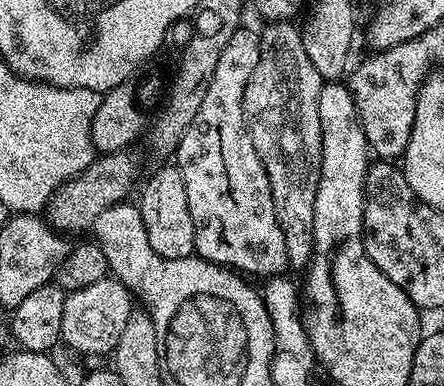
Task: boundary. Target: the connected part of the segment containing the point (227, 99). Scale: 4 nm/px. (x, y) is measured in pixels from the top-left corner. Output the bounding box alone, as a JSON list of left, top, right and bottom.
[175,26,289,278]

